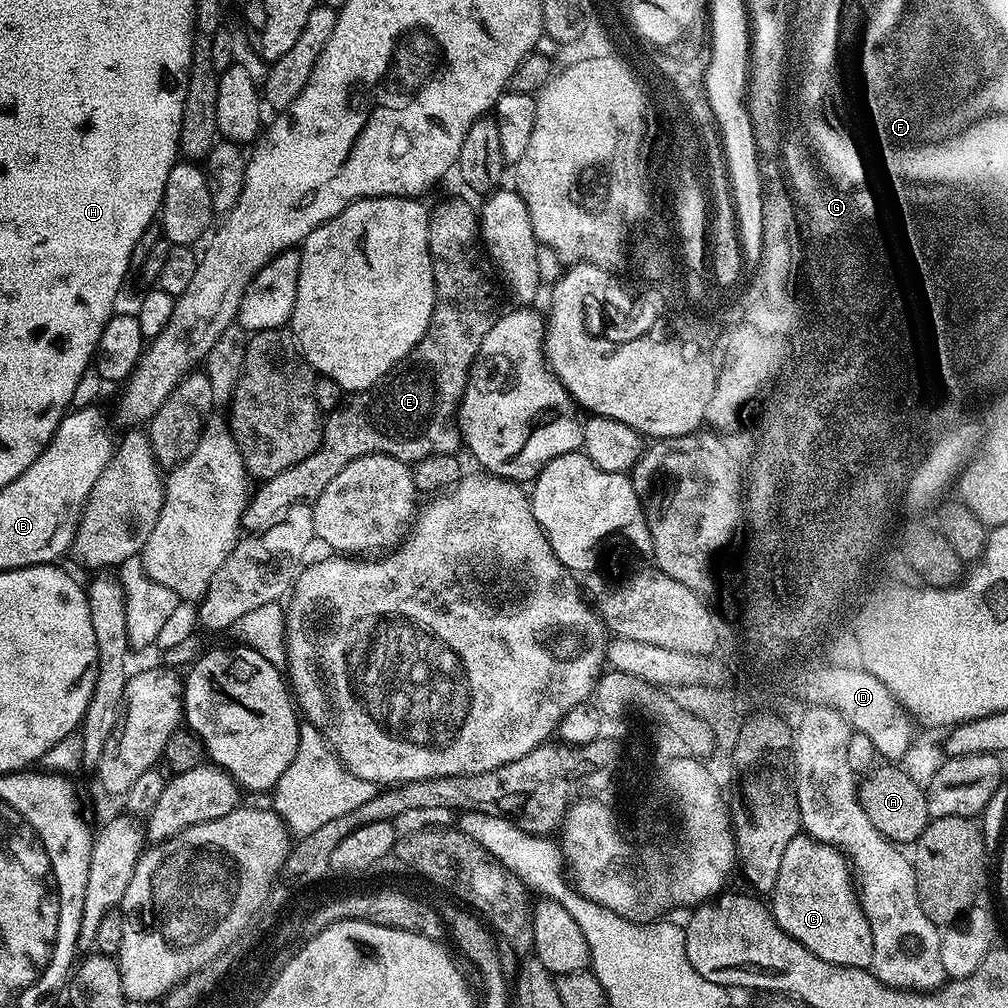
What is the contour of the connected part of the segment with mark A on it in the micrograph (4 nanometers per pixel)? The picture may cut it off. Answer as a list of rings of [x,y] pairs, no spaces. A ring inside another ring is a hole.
[[[886,767],[890,768],[876,768],[861,784],[859,781],[860,809],[883,836],[900,846],[911,845],[929,822],[928,797],[925,789],[912,781],[899,767]]]

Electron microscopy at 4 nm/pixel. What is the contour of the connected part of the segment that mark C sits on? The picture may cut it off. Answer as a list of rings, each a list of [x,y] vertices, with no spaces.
[[[807,834],[795,836],[782,854],[778,876],[770,893],[772,917],[786,934],[802,942],[823,961],[851,968],[871,967],[873,934],[854,887],[849,861],[839,848]]]

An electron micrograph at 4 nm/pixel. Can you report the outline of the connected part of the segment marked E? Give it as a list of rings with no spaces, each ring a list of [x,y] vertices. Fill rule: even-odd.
[[[444,200],[436,209],[431,209],[428,218],[428,245],[432,255],[436,305],[426,334],[412,347],[410,354],[403,356],[399,364],[395,364],[391,372],[387,372],[377,384],[345,399],[339,409],[331,413],[329,420],[332,421],[329,424],[327,421],[322,428],[320,447],[314,454],[310,454],[310,458],[274,474],[274,478],[263,481],[259,485],[260,489],[251,493],[242,521],[249,533],[262,532],[291,504],[315,501],[322,490],[330,486],[330,478],[335,478],[338,470],[342,470],[348,461],[356,460],[359,456],[382,452],[396,460],[415,462],[434,454],[450,456],[461,451],[462,437],[458,423],[460,400],[464,396],[468,376],[472,372],[472,364],[476,361],[482,342],[502,315],[501,285],[480,239],[480,217],[477,209],[472,209],[466,201]]]

